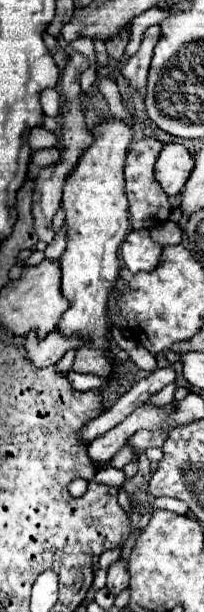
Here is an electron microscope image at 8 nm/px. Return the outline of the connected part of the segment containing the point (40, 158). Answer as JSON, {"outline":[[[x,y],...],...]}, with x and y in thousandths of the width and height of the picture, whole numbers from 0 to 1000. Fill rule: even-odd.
{"outline":[[[240,240],[240,243],[181,243],[181,247],[162,247],[152,263],[162,263],[172,270],[191,270],[191,273],[221,273],[221,270],[279,266],[279,263],[289,263],[289,243],[279,243],[279,240]]]}

